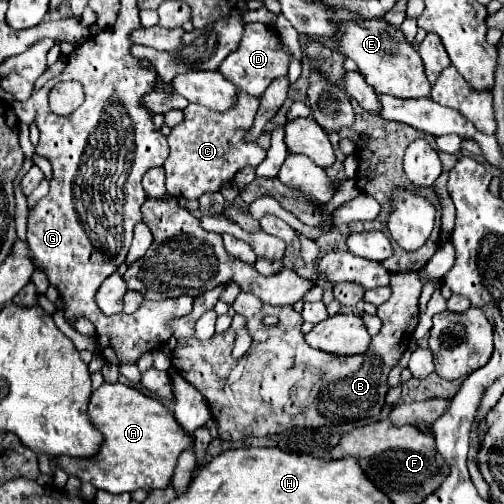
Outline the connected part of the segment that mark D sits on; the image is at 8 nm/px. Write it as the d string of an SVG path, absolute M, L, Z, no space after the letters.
M247 23L239 47L231 55L227 55L227 59L219 65L219 71L227 79L231 79L237 87L249 91L251 95L255 95L255 97L263 95L263 91L269 87L269 83L273 79L283 77L287 73L287 65L289 65L289 57L285 55L277 36L279 36L278 33L275 33L275 29L269 25Z

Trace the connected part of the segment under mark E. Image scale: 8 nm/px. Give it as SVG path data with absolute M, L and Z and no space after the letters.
M383 19L343 21L335 25L335 41L337 41L337 51L357 63L359 73L377 93L401 99L429 97L431 85L427 83L423 61L413 43L405 39L401 27L395 27Z

